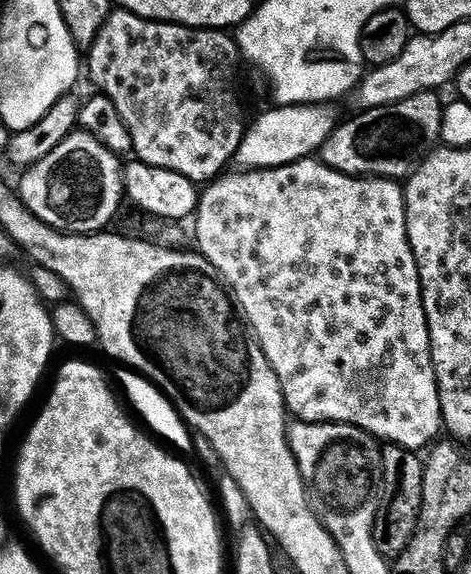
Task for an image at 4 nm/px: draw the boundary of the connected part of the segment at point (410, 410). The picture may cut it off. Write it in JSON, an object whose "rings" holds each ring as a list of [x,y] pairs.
{"rings":[[[314,156],[301,158],[298,162],[275,170],[247,170],[237,173],[227,173],[201,191],[192,234],[196,244],[198,240],[197,253],[205,258],[207,267],[228,287],[233,305],[240,311],[244,322],[246,317],[245,325],[254,329],[256,345],[262,349],[268,364],[272,364],[272,372],[276,372],[280,380],[287,411],[300,422],[333,422],[339,426],[355,426],[373,434],[383,443],[413,452],[422,452],[422,449],[425,451],[439,437],[437,434],[443,433],[444,427],[440,392],[432,364],[428,320],[422,303],[422,285],[408,240],[405,189],[397,181],[387,178],[353,178],[328,168]]]}

